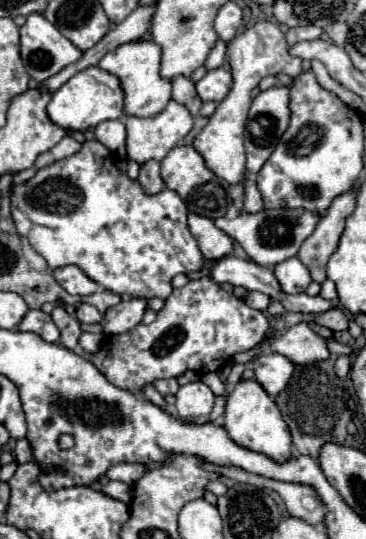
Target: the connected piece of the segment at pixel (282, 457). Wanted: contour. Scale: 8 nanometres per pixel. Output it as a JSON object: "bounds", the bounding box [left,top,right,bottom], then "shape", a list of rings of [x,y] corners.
{"bounds":[224,381,292,463],"shape":[[[240,381],[232,387],[228,401],[226,401],[226,413],[224,413],[224,429],[228,437],[238,443],[240,447],[246,447],[250,451],[262,453],[270,457],[276,463],[284,463],[292,457],[292,439],[290,431],[276,407],[276,403],[270,399],[270,395],[262,389],[258,381]]]}

